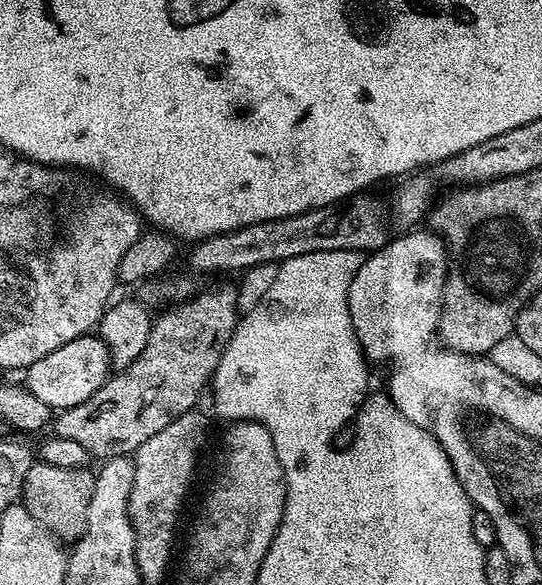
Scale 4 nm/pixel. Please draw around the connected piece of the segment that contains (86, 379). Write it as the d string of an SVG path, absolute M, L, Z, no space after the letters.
M94 333L83 334L77 340L69 340L69 344L61 344L57 352L49 352L49 356L41 356L37 364L27 367L25 388L51 411L62 412L77 404L85 404L85 400L89 400L97 388L106 384L112 370L109 348L103 339Z

